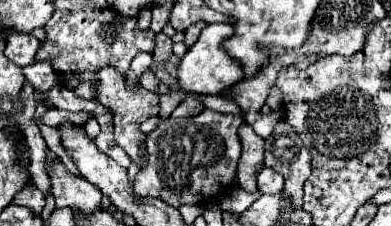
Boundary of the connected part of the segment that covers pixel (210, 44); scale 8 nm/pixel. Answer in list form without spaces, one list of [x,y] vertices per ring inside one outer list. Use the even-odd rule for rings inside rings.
[[[207,24],[203,28],[203,32],[199,34],[199,40],[193,46],[189,46],[185,56],[179,60],[177,82],[181,90],[195,92],[195,94],[221,94],[223,90],[227,90],[229,86],[237,84],[243,78],[243,70],[237,64],[237,60],[233,60],[219,48],[221,40],[231,34],[233,34],[231,24]]]

